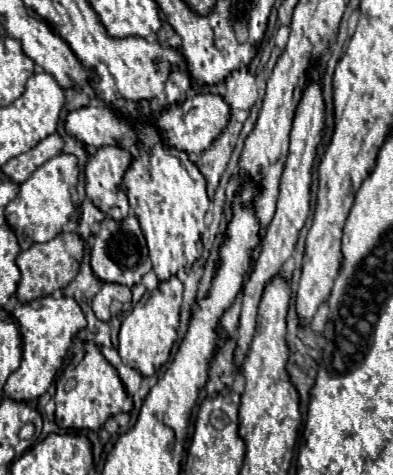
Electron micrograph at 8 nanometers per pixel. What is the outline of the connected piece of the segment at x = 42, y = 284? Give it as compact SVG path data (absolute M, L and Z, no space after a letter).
M64 232L52 238L50 242L32 244L28 250L20 252L16 258L16 264L22 272L22 280L18 284L16 298L20 302L28 302L28 300L36 300L40 296L48 296L56 290L66 288L78 274L82 256L84 256L84 240L76 232Z

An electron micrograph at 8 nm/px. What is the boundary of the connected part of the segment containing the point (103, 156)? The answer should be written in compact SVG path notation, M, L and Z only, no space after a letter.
M104 146L90 156L84 170L88 198L114 220L124 220L130 212L122 178L132 162L134 156L124 148Z

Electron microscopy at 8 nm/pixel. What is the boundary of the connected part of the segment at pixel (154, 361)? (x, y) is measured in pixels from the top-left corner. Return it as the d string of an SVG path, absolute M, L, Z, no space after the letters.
M176 276L160 282L154 292L144 294L144 298L134 306L132 314L120 326L118 354L126 366L138 370L142 376L154 376L170 358L172 346L178 338L182 290L182 282Z

